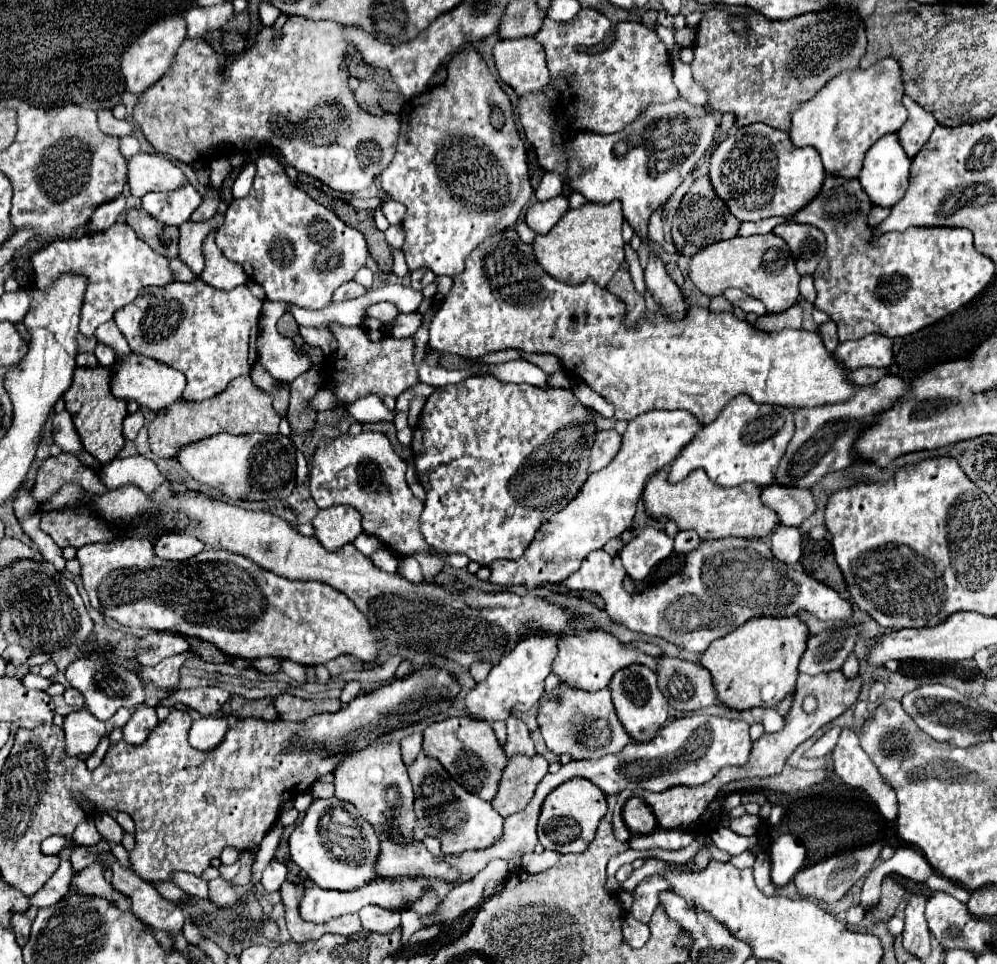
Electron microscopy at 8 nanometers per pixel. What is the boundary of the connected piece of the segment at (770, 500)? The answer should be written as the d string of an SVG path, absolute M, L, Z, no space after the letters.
M771 485L763 489L763 503L775 509L783 525L799 527L817 509L817 501L809 489Z

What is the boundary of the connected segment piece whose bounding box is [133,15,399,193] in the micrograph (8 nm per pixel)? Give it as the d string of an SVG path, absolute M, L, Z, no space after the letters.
M289 17L289 21L281 27L279 37L275 37L273 27L261 27L255 43L251 49L247 49L245 53L241 53L237 59L231 61L229 67L220 67L219 56L211 48L211 45L205 39L185 39L183 45L179 47L179 53L175 55L175 61L171 65L171 69L163 75L163 79L159 79L153 87L149 87L139 99L137 105L133 109L133 117L137 121L137 125L141 127L145 139L159 151L159 153L167 153L187 165L195 165L203 155L215 153L217 147L235 147L235 149L245 149L249 145L269 145L269 147L277 147L283 151L283 155L287 157L287 161L305 175L311 175L315 179L319 179L321 183L325 183L327 187L335 189L335 191L343 191L343 193L357 193L363 191L365 187L369 187L369 183L375 181L375 177L391 163L393 155L395 155L395 145L397 145L397 137L399 137L399 117L393 113L385 113L385 115L371 115L367 111L363 111L359 107L359 103L355 101L353 91L349 89L349 71L347 71L347 47L349 41L347 37L343 37L343 25L341 23L333 23L333 21L311 21L305 17Z

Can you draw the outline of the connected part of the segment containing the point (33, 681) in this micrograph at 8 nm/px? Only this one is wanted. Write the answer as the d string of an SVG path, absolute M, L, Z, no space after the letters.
M27 673L27 675L23 677L23 683L25 683L29 689L47 689L47 687L51 685L51 681L47 681L47 679L43 679L43 677L37 677L37 675L33 675L33 673Z

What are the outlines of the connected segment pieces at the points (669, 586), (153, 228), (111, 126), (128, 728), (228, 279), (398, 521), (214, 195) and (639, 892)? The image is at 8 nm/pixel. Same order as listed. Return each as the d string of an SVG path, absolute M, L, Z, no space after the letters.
M727 537L719 541L701 541L699 549L693 549L685 557L685 567L679 575L673 575L667 581L649 585L645 593L636 592L635 595L627 593L621 585L623 577L625 577L625 569L621 565L621 559L611 557L599 549L595 553L589 553L583 559L579 571L575 571L569 579L565 579L563 585L571 591L583 591L583 589L597 591L605 599L605 611L613 623L651 637L663 637L665 641L695 653L703 653L711 641L731 633L733 629L737 629L739 625L743 625L753 617L791 617L791 615L797 615L801 609L813 613L821 621L831 621L831 619L847 621L851 617L849 601L841 599L837 591L815 581L805 571L795 571L793 567L775 559L769 545L763 543L761 539L743 541L739 537Z
M133 209L127 213L125 223L157 253L177 259L179 257L179 229L177 227L165 227L163 223L155 221L145 209Z
M99 111L99 129L113 137L125 137L133 133L133 125L125 119L115 119L111 111Z
M141 705L139 709L133 711L131 719L123 727L123 739L133 745L141 745L147 741L151 729L157 725L157 713L149 705Z
M215 233L207 237L205 241L205 271L201 273L203 281L215 289L235 289L243 283L247 283L247 275L243 267L227 257L223 257L221 249L215 245Z
M361 431L359 435L343 433L335 439L321 439L311 461L311 497L319 509L331 505L355 507L361 513L363 531L375 535L395 555L431 555L431 547L419 529L423 501L411 493L405 481L405 469L407 463L395 453L383 433Z
M207 185L207 187L205 187L205 195L203 195L203 203L201 203L201 207L193 213L191 221L207 221L207 219L211 219L211 217L217 213L219 203L221 203L219 191L213 189L211 185Z
M647 877L647 881L641 881L635 889L635 901L631 905L631 915L641 923L649 923L659 903L659 893L665 893L665 891L671 891L671 885L667 885L663 877Z

